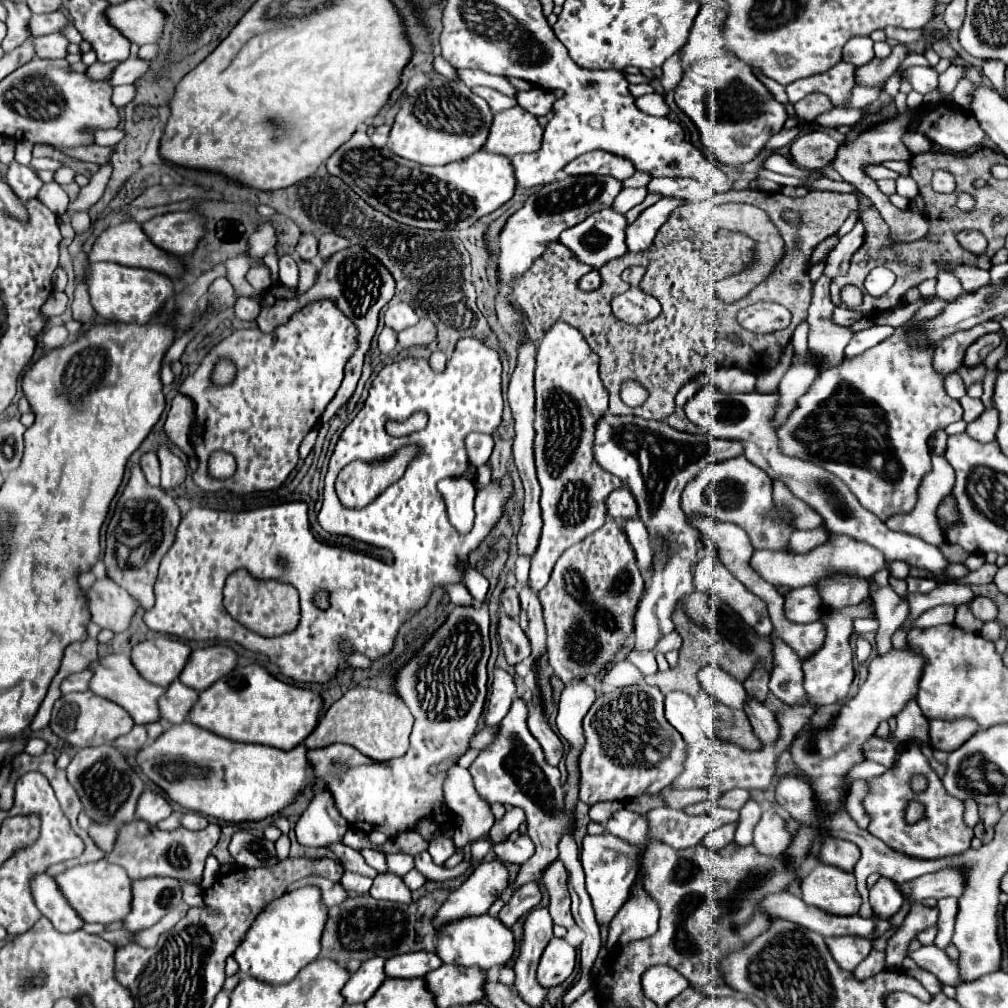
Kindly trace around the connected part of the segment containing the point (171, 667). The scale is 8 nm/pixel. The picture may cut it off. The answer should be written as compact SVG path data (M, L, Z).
M155 637L135 645L131 661L139 675L143 675L149 683L167 687L185 667L189 653L191 647L187 643L173 641L169 637Z

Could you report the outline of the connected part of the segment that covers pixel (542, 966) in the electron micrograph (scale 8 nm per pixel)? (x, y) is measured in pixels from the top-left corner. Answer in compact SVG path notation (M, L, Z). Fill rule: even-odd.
M551 939L545 947L545 953L539 961L537 969L537 981L549 989L559 983L563 983L575 969L577 963L577 951L573 945L569 945L565 939Z

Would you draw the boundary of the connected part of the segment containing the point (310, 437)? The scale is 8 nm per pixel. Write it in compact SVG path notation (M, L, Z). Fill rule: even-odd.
M319 427L313 428L306 436L305 439L303 439L300 447L299 447L299 455L300 459L304 460L310 452L313 450L313 447L315 445L316 439L318 437L319 433Z

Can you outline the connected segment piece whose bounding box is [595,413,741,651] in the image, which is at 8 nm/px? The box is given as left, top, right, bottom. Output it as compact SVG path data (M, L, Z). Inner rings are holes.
M609 413L599 421L599 429L595 433L595 459L599 465L603 465L603 469L621 477L621 481L627 481L627 487L639 505L639 519L647 525L651 535L659 533L669 543L667 553L657 553L655 571L647 583L647 593L639 603L639 613L635 615L637 651L655 651L657 641L675 631L675 607L695 589L691 569L707 555L707 547L713 547L709 537L687 525L683 511L679 509L681 491L685 489L687 481L691 481L691 477L703 469L703 465L735 455L741 455L741 449L733 441L683 433L661 421L647 421L641 417L611 417Z

